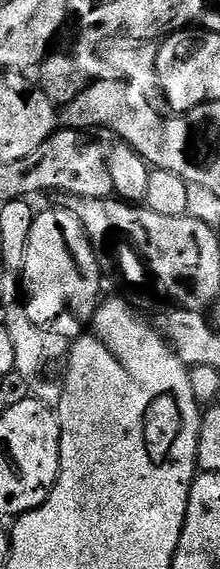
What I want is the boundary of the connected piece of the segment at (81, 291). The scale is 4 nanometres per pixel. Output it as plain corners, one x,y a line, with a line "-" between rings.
63,208
41,209
34,220
34,228
30,228
30,240
26,240
26,260
22,275
22,305
26,316
30,316
30,320
34,320
34,324
38,324
38,328
49,335
57,334
60,338
75,340
85,333
86,327
96,315
97,305
102,298
100,282
100,265
78,216

